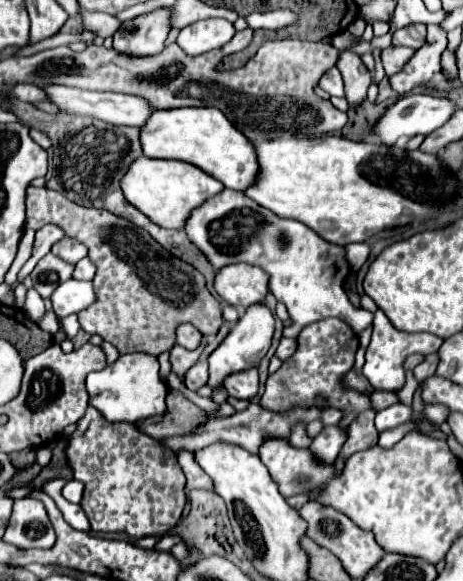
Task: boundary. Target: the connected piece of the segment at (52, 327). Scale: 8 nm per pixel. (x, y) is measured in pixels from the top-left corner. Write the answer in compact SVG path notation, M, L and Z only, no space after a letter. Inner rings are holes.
M45 299L45 320L43 322L39 322L39 326L45 330L45 332L49 332L51 336L59 330L59 322L57 322L57 316L53 312L52 303L50 299Z

